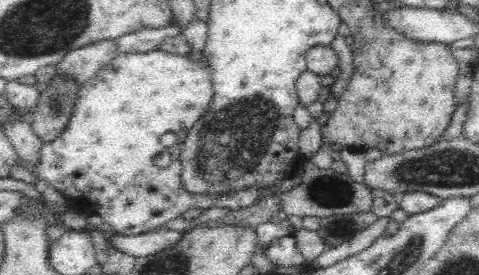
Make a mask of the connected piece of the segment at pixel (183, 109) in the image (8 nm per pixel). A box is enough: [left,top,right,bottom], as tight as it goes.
[16,50,260,236]

